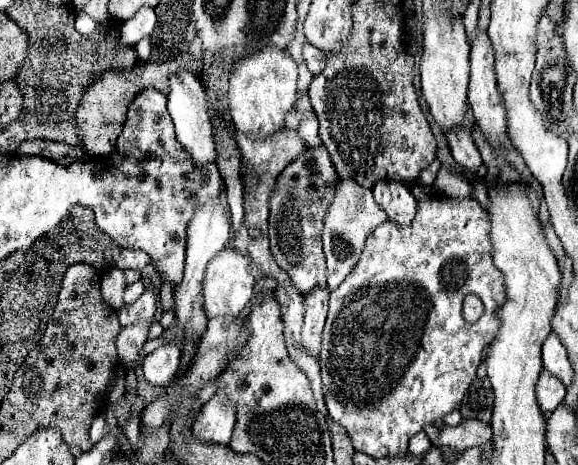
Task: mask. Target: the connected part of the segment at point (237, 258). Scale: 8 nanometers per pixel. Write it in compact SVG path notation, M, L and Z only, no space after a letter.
M225 247L207 265L207 273L205 273L205 281L203 281L203 309L205 309L207 317L211 319L217 315L239 315L251 299L253 283L255 283L255 277L251 273L251 261L243 253L239 253L231 247Z

